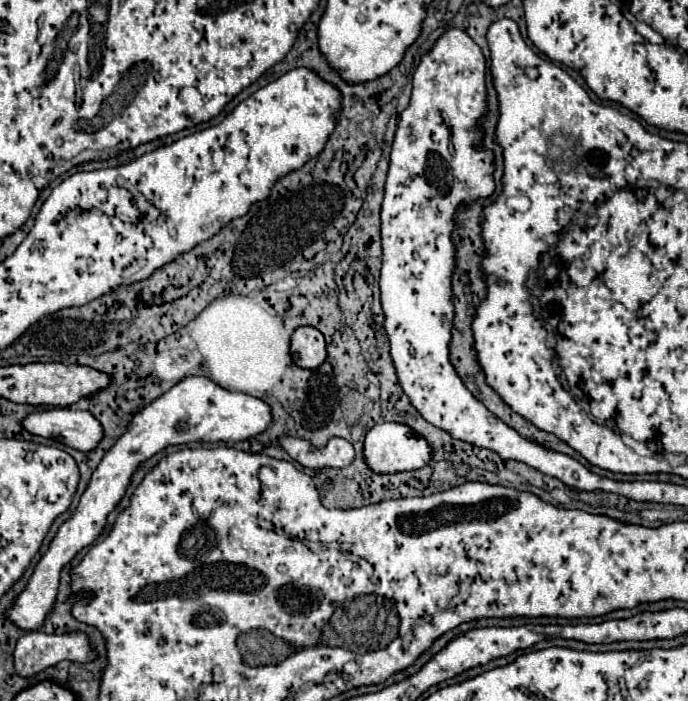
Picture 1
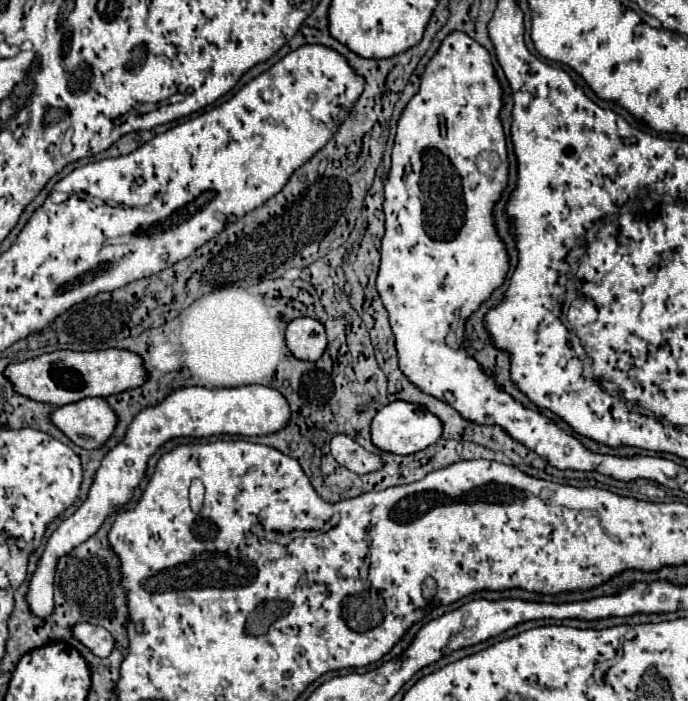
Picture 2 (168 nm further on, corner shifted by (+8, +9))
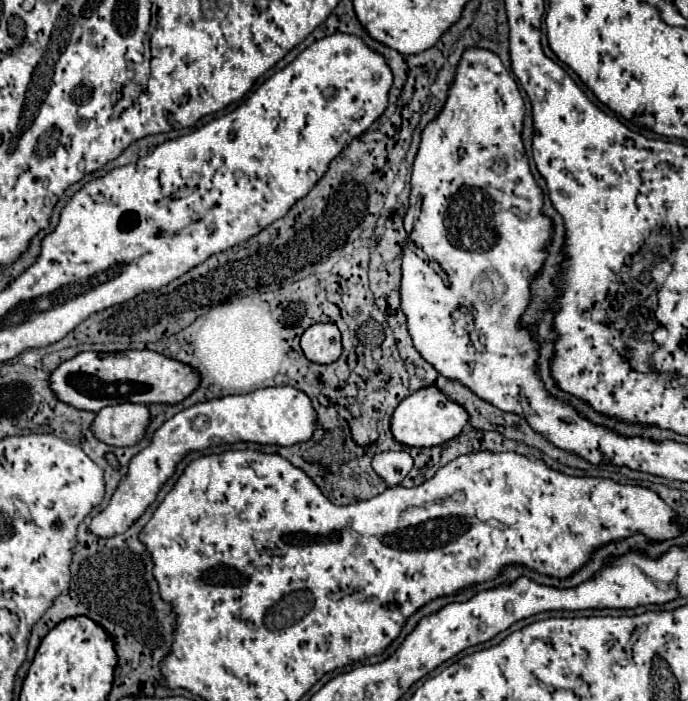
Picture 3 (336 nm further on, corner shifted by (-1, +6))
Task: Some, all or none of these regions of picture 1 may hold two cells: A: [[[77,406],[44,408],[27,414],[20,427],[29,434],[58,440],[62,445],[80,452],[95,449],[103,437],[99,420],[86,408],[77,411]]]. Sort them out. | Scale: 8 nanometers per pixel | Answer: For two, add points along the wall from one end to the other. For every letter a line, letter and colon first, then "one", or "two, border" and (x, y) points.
A: one

